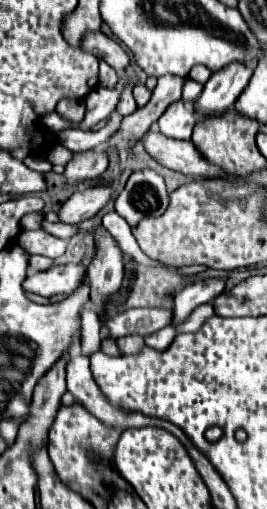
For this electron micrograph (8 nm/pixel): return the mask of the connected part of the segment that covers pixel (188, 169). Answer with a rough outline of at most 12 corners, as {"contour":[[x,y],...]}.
{"contour":[[150,129],[140,141],[150,157],[190,177],[222,177],[192,141]]}

